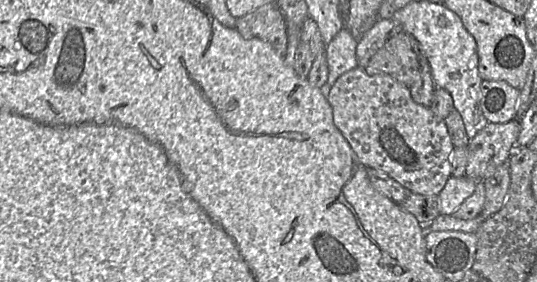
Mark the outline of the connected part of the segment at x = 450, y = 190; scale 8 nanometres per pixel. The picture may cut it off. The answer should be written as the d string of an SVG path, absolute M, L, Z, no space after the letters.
M450 176L444 188L437 195L440 215L451 215L454 211L472 195L478 181L467 177Z

